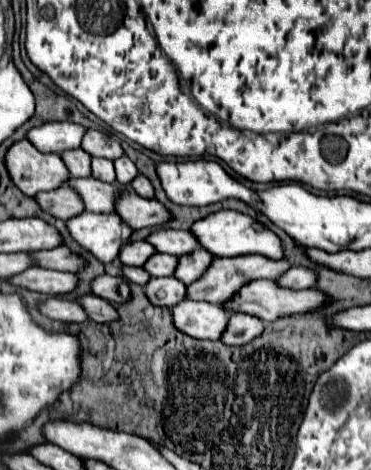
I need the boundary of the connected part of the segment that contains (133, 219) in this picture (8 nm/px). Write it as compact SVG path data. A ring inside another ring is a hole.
M134 191L124 193L124 197L116 201L116 215L130 229L164 225L170 219L170 213L166 211L164 205L160 205L156 199L144 199Z

